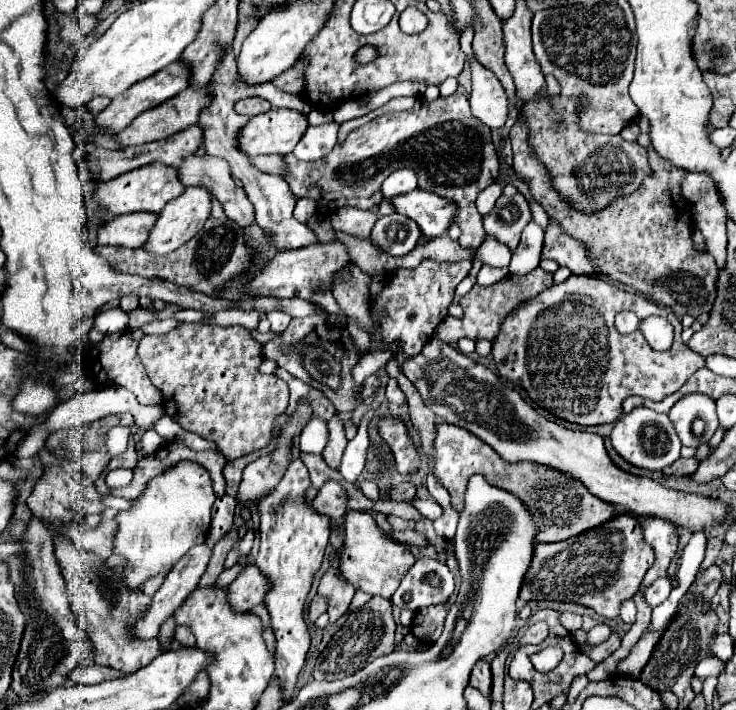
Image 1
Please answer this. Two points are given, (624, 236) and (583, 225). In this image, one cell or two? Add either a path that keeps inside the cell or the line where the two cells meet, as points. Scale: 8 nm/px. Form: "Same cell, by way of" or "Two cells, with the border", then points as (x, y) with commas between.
Same cell, by way of (601, 239)

